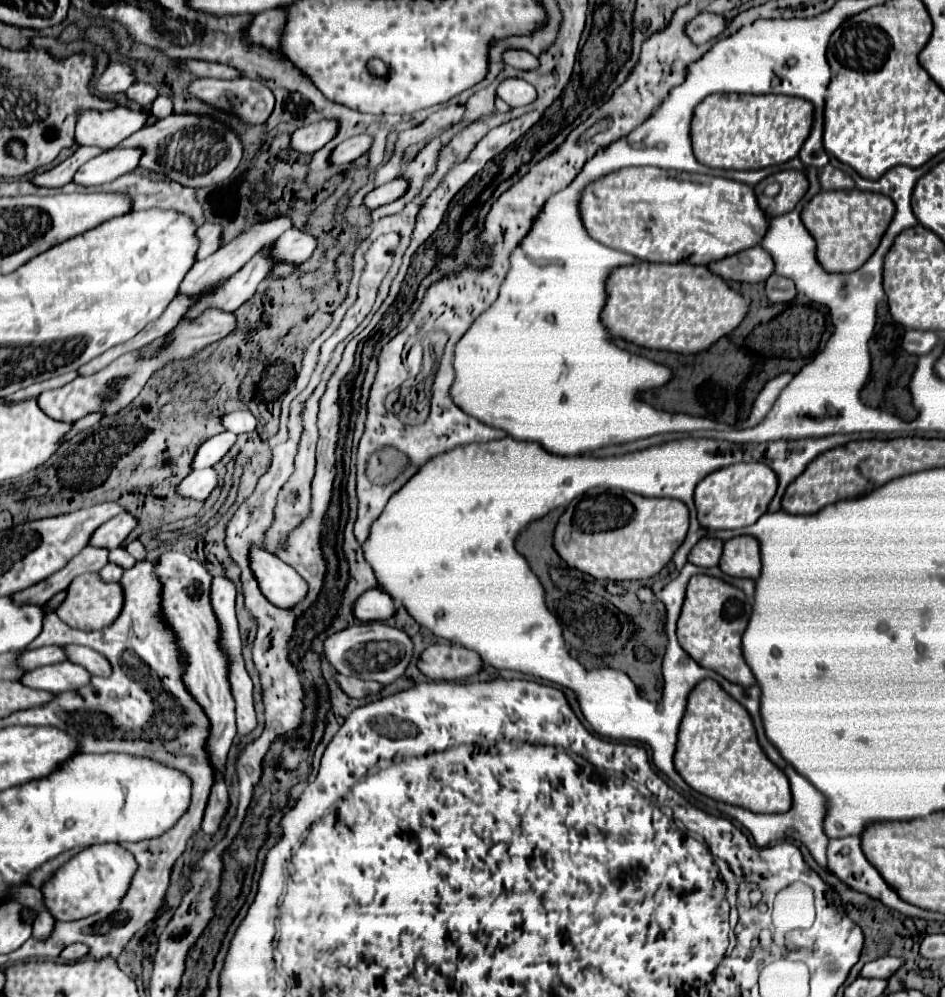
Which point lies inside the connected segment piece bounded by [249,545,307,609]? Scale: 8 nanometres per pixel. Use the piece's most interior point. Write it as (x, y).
(280, 583)

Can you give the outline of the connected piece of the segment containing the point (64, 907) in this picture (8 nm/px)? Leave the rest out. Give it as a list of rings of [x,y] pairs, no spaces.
[[[101,843],[83,849],[67,865],[63,865],[51,881],[43,885],[45,905],[55,919],[75,921],[99,911],[115,911],[121,897],[127,893],[131,877],[137,869],[133,855],[117,843]]]

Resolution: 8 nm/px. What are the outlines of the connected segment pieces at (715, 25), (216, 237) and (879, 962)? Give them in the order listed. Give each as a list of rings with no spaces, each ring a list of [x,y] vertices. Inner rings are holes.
[[[699,13],[697,17],[693,17],[691,21],[687,21],[685,25],[685,33],[691,39],[691,43],[701,45],[705,41],[709,41],[711,37],[717,37],[723,29],[725,29],[727,21],[723,15],[715,15],[715,13]]]
[[[205,223],[197,229],[197,237],[199,237],[199,255],[195,257],[205,259],[201,253],[215,253],[221,245],[221,225],[219,223]]]
[[[879,957],[875,961],[869,961],[861,969],[861,977],[867,979],[889,979],[899,967],[903,965],[903,959],[899,957]]]

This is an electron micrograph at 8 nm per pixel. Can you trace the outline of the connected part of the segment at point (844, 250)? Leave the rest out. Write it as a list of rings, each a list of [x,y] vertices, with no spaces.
[[[821,191],[801,211],[801,221],[817,243],[817,261],[825,271],[851,273],[859,269],[877,249],[895,215],[889,197],[869,191]]]

